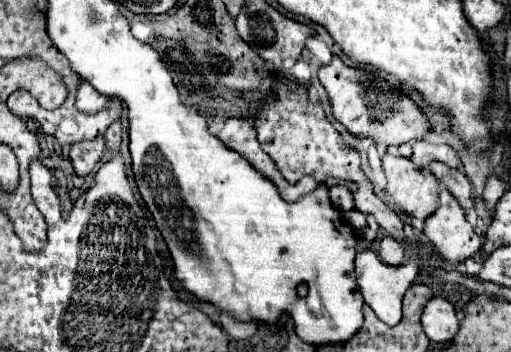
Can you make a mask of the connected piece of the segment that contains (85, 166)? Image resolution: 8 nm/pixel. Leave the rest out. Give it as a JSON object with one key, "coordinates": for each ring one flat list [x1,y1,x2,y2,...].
{"coordinates":[[97,137,93,141,83,141,79,145,71,145,69,157,71,157,75,173,77,175,89,175,95,169,95,165,101,161,103,151,105,151,103,137]]}

